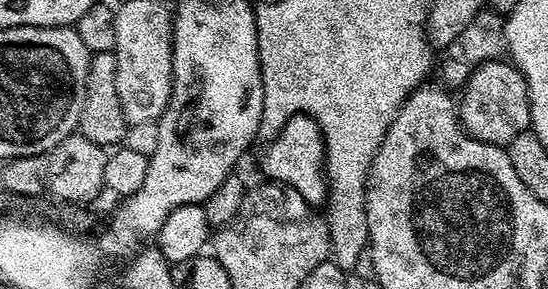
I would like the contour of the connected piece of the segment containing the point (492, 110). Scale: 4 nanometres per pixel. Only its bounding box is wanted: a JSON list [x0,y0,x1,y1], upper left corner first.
[458,58,532,147]

